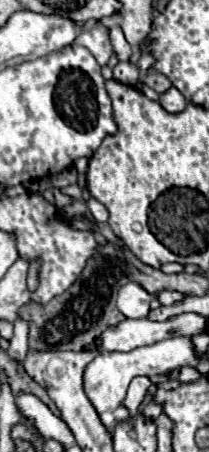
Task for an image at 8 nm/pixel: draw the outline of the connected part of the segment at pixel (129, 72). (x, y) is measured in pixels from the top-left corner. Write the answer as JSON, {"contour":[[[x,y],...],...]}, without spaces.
{"contour":[[[120,61],[114,67],[114,79],[120,83],[128,83],[128,85],[136,85],[140,81],[140,69],[136,63],[132,61]]]}

